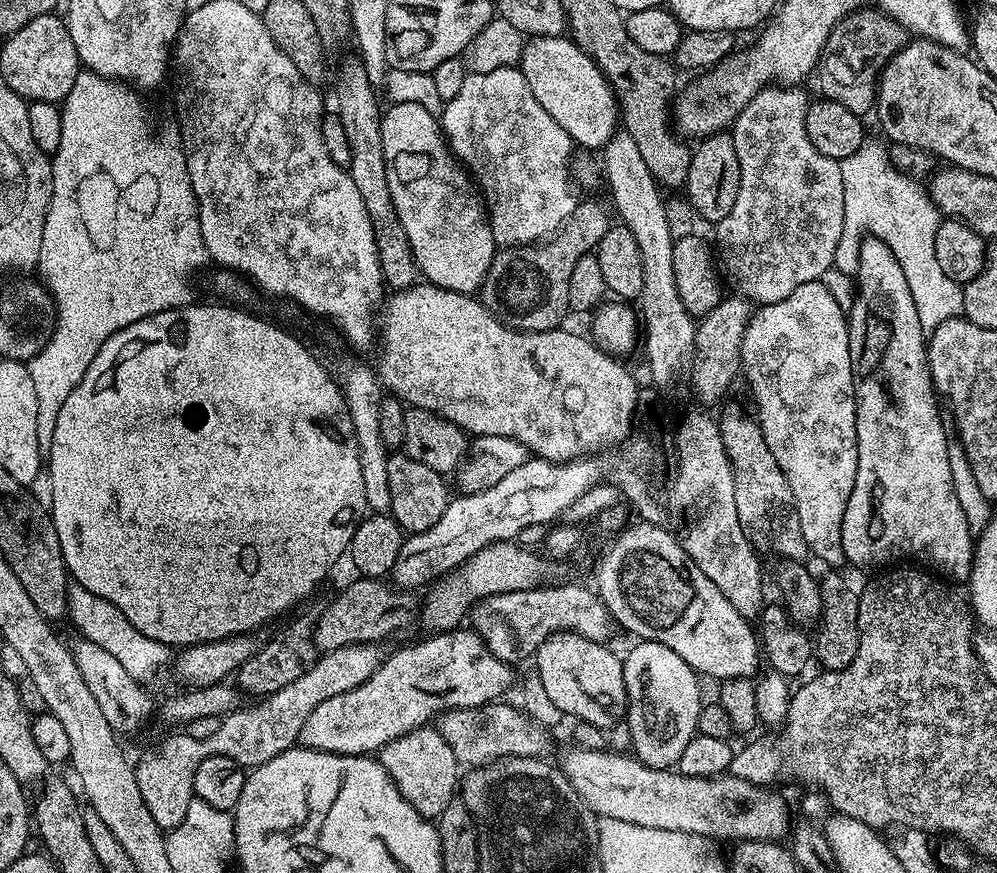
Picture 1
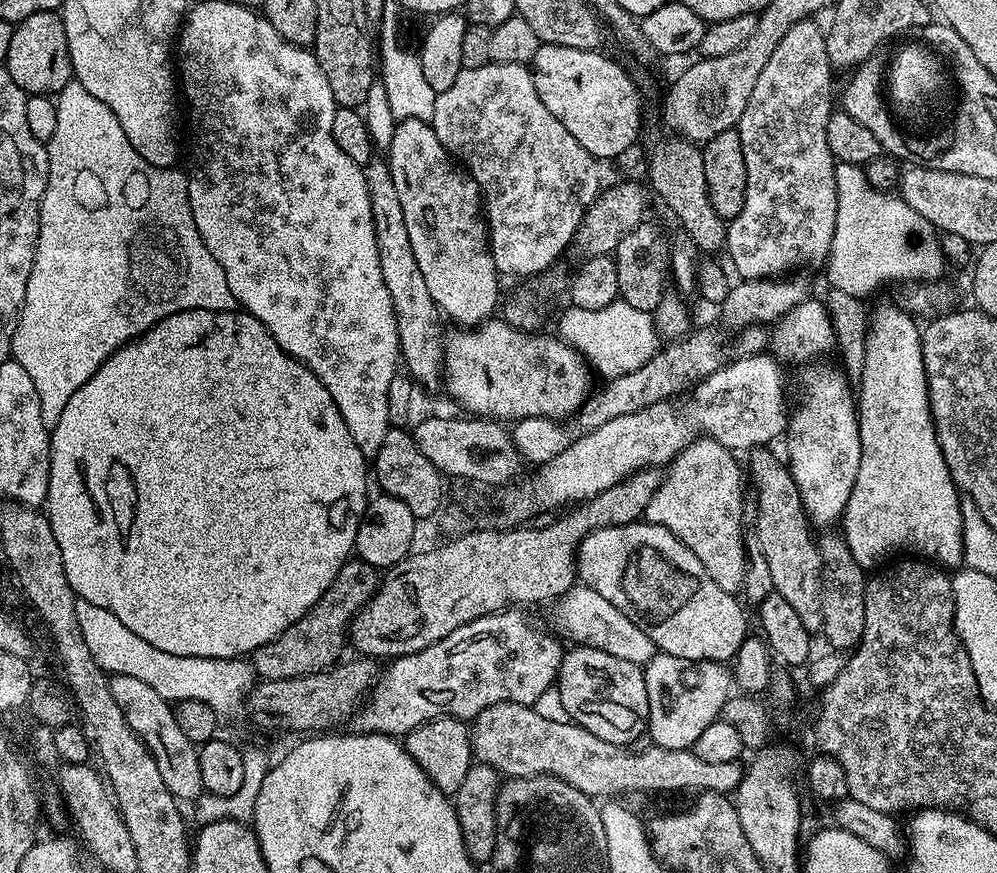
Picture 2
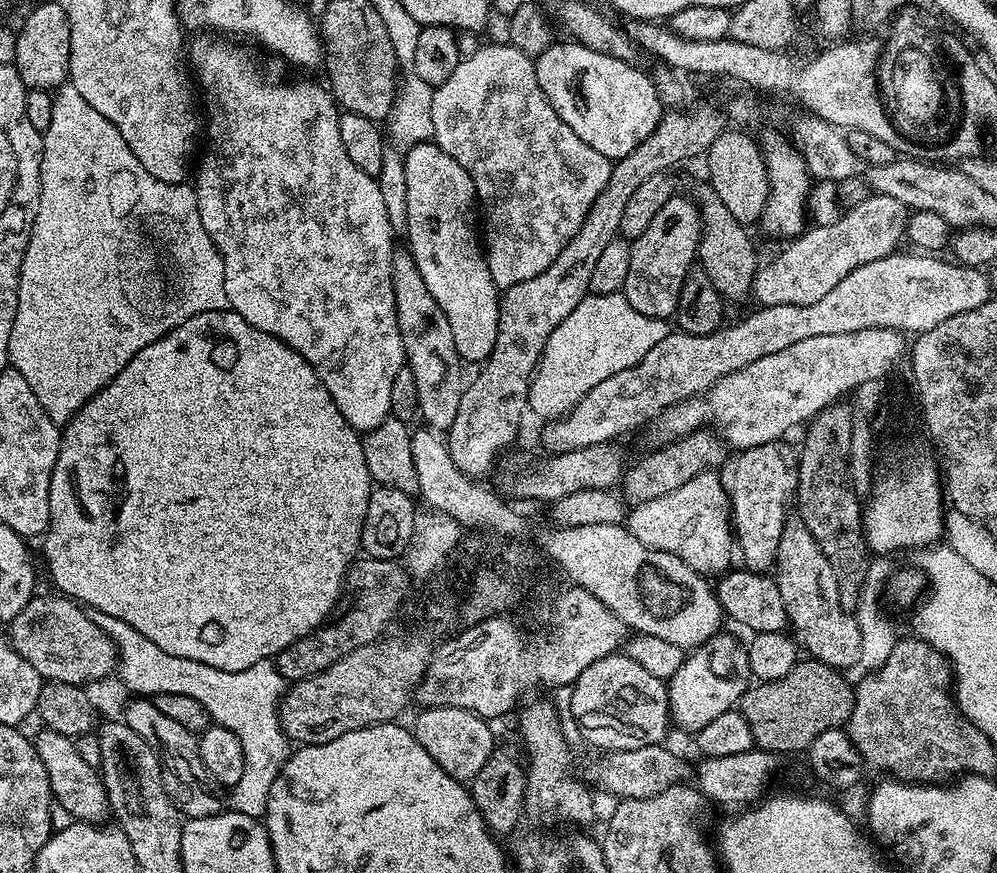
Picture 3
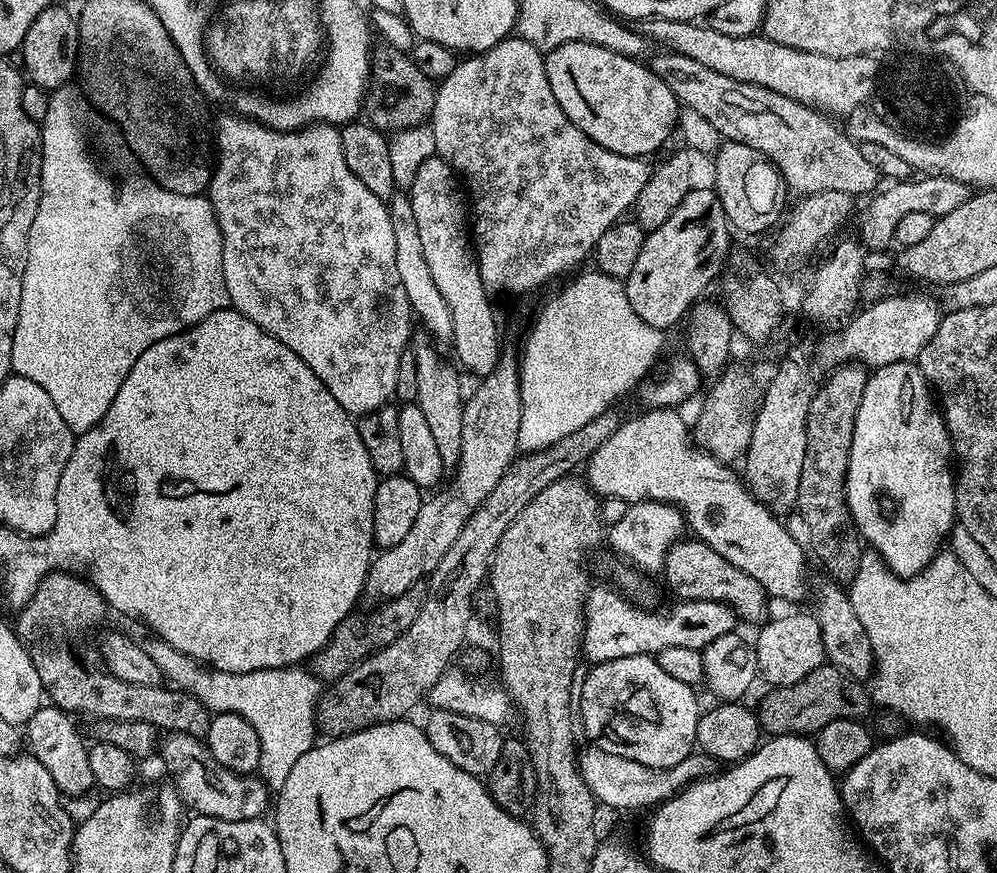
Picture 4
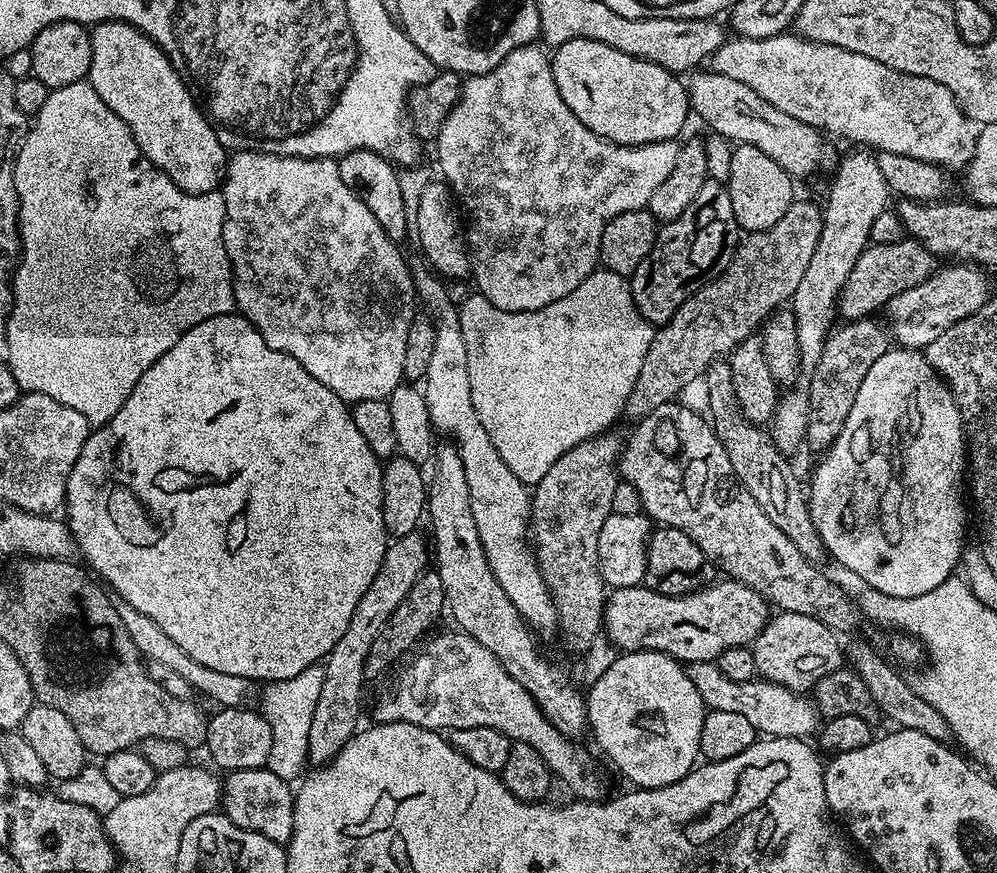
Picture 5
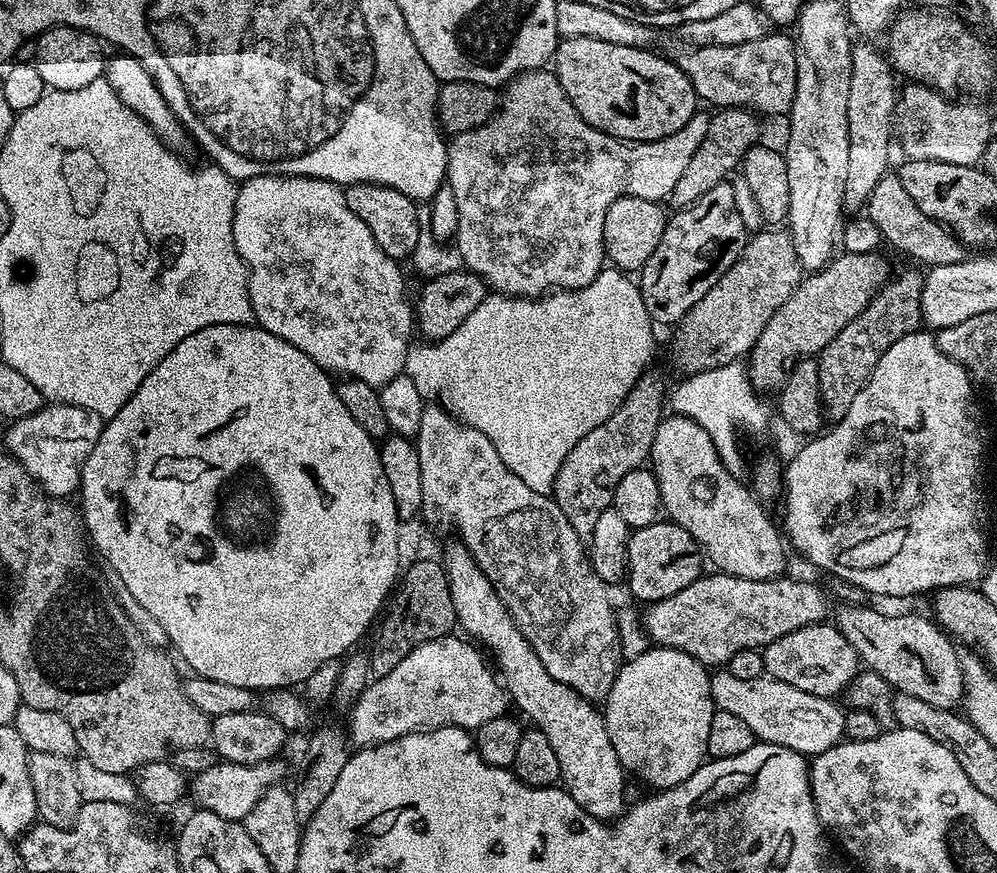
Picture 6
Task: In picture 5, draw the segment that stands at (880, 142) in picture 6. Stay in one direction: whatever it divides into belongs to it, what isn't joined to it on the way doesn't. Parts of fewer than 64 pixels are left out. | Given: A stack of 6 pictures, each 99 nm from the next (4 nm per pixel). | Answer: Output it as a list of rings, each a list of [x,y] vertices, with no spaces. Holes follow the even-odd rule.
[[[852,150],[852,153],[843,160],[844,157],[835,165],[836,177],[833,178],[832,185],[828,188],[828,201],[822,204],[822,234],[818,238],[818,246],[814,246],[814,255],[790,299],[790,307],[795,314],[795,324],[798,330],[800,367],[801,371],[806,374],[810,374],[816,368],[824,349],[824,343],[831,335],[835,325],[834,320],[838,318],[841,290],[854,264],[870,243],[870,226],[874,226],[874,218],[878,218],[878,214],[882,214],[889,207],[890,193],[886,186],[886,178],[882,178],[882,170],[878,170],[875,155],[868,150]]]

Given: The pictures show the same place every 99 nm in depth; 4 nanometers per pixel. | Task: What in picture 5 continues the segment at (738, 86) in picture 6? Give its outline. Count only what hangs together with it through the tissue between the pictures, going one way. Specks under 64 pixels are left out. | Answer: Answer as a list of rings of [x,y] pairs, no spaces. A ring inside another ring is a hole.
[[[799,34],[761,40],[728,38],[713,54],[710,68],[750,86],[754,94],[766,98],[770,106],[778,106],[782,114],[823,130],[829,137],[841,136],[852,146],[906,154],[906,158],[918,158],[918,162],[937,164],[945,170],[963,170],[974,158],[977,129],[949,88],[874,62],[866,54],[815,44]]]

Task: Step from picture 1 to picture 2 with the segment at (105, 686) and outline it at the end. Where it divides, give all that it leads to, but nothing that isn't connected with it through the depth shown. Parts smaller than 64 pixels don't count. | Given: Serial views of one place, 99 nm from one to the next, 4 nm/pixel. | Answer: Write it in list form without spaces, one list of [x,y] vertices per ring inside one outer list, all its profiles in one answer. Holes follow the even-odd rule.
[[[112,676],[108,686],[126,722],[131,726],[136,737],[150,750],[154,762],[158,762],[158,774],[162,774],[162,782],[166,782],[170,794],[180,802],[185,802],[184,800],[195,802],[205,795],[202,772],[198,770],[200,753],[197,745],[192,744],[190,738],[186,738],[186,734],[182,734],[173,705],[169,700],[162,698],[158,690],[146,686],[146,682],[138,678]]]

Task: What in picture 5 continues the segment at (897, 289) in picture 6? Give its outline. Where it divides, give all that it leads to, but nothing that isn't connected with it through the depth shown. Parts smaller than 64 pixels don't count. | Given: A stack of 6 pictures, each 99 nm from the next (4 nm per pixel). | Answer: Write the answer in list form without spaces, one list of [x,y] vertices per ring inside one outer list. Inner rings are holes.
[[[876,318],[853,320],[845,323],[845,328],[837,327],[824,343],[821,358],[810,373],[812,381],[806,384],[809,398],[806,444],[816,454],[827,452],[838,434],[842,434],[842,426],[846,426],[846,418],[850,418],[850,406],[854,406],[854,398],[858,398],[858,390],[862,387],[862,378],[866,378],[870,366],[888,352],[890,332],[881,321],[880,324]]]

